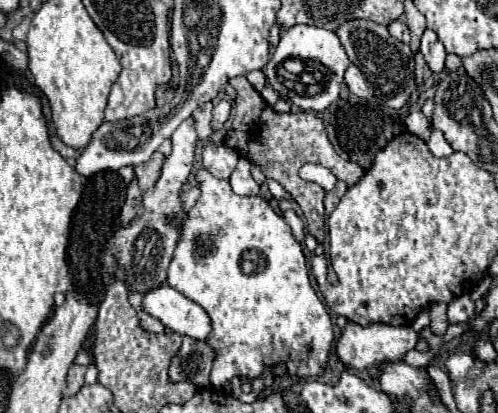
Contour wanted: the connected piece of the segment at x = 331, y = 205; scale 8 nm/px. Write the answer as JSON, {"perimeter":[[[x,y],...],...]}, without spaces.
{"perimeter":[[[339,181],[337,183],[337,187],[333,189],[333,191],[326,192],[325,195],[325,217],[329,217],[331,215],[331,211],[337,207],[337,203],[339,203],[339,199],[343,197],[343,193],[347,191],[347,183],[343,183],[343,181]]]}

